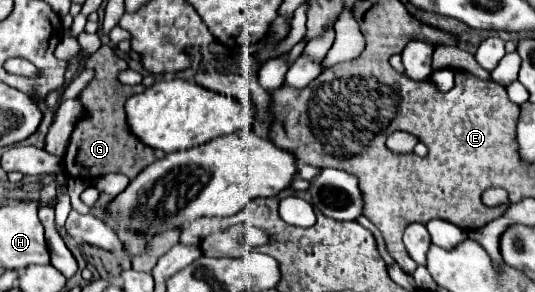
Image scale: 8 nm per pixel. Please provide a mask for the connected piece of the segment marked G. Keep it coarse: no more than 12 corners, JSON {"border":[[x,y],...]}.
{"border":[[112,46],[86,62],[84,116],[62,158],[68,178],[130,180],[164,152],[124,126],[128,64]]}

